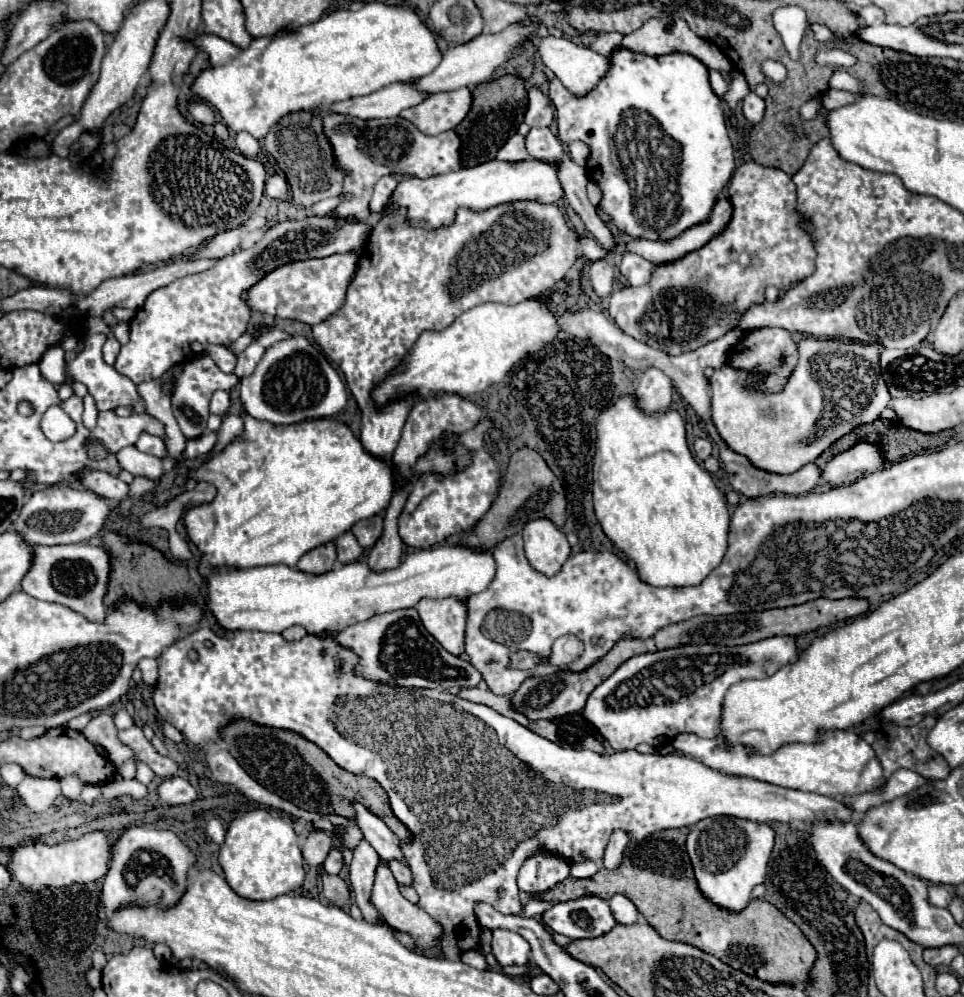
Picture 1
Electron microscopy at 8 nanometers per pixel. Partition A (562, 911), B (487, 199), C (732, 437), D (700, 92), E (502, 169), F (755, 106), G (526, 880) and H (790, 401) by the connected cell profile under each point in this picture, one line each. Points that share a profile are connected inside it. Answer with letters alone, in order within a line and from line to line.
A
B E
C H
D
F
G

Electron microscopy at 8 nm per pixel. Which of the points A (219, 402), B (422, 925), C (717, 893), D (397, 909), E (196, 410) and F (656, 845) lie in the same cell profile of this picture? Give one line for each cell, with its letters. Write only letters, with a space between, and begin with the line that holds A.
A
B D
C
E
F

